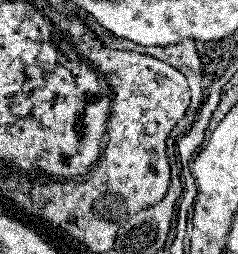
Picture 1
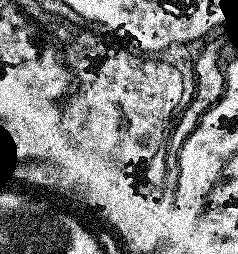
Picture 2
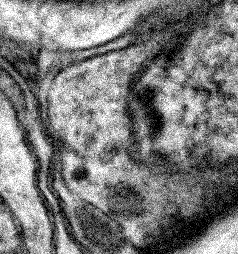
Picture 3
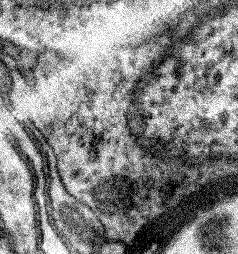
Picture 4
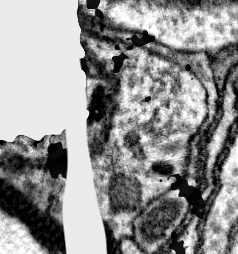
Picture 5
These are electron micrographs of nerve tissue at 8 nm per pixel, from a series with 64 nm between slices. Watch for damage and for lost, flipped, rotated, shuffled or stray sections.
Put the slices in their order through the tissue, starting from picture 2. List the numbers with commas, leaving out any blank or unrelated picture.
2, 4, 5, 3, 1

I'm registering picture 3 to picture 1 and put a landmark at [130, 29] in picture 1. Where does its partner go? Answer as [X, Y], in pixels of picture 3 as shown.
[105, 31]

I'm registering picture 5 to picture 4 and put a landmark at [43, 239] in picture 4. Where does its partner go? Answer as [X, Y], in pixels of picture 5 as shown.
[200, 231]

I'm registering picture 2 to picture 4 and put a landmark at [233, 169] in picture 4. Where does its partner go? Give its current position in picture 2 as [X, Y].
[22, 179]

